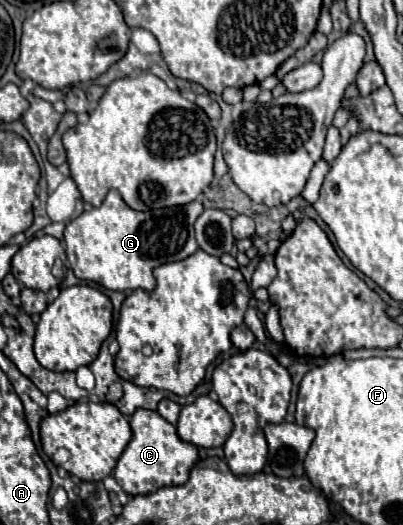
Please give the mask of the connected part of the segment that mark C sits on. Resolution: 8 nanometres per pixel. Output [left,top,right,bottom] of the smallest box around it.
[114,410,198,496]

